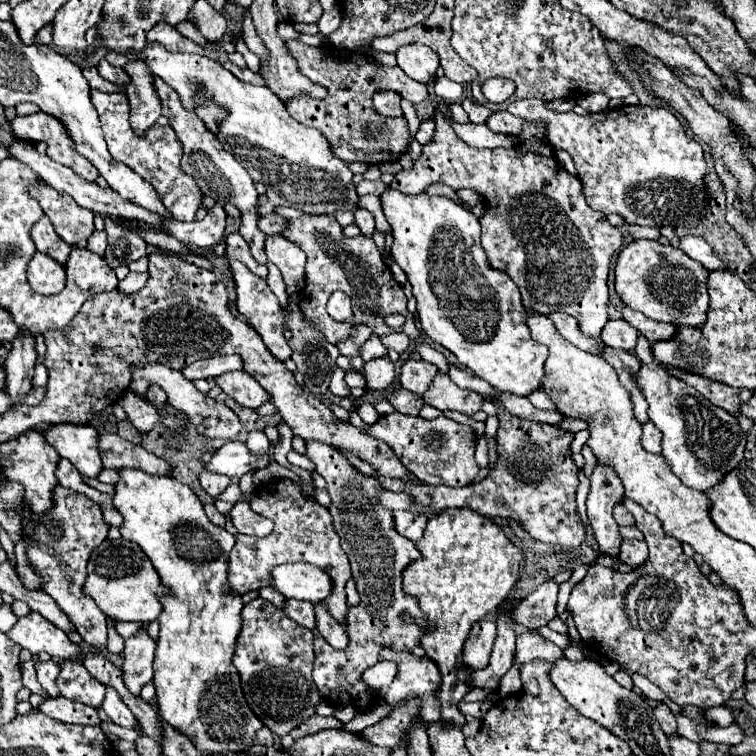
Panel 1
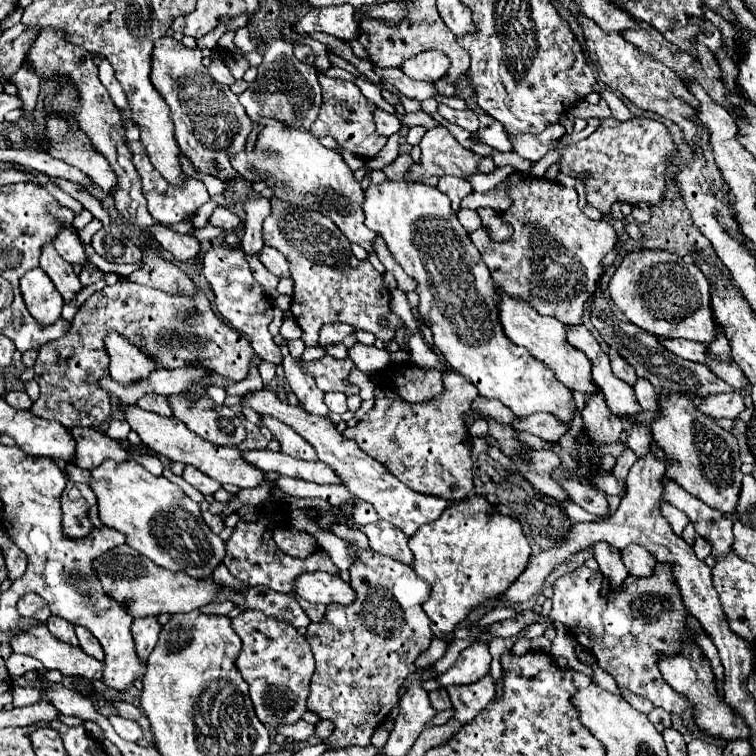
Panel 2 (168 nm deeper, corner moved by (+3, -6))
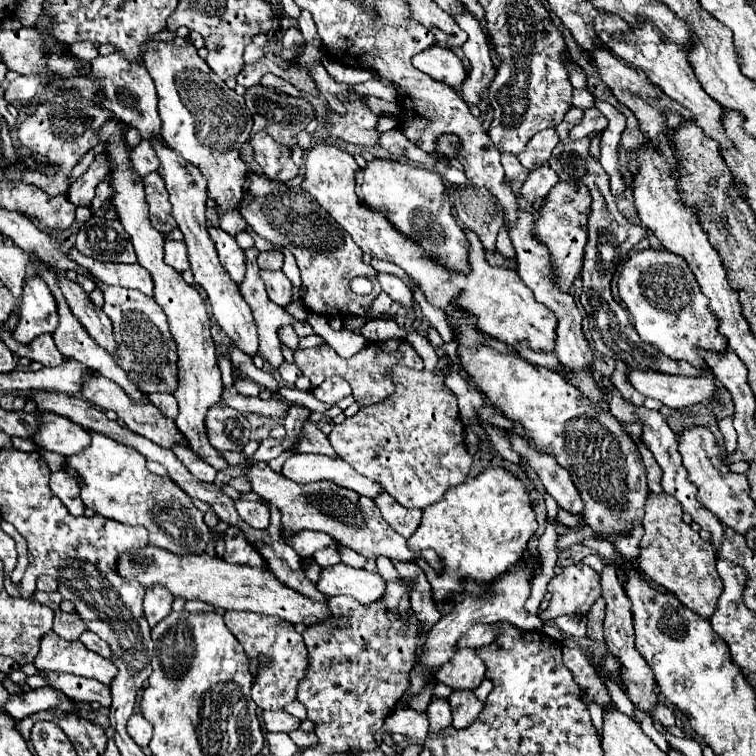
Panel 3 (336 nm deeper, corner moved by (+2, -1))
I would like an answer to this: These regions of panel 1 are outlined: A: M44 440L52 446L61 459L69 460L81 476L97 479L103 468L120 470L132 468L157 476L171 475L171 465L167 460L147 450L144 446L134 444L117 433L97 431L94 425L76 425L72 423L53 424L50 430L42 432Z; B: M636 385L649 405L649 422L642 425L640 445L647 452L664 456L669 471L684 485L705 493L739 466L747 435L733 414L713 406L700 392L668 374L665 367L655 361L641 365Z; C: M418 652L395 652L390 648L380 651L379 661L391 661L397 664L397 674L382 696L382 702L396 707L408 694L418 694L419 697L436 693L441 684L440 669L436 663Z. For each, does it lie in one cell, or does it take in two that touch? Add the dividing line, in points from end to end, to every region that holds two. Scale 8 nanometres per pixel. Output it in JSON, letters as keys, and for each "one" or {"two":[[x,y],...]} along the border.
{"A":{"two":[[100,432],[98,434],[98,451],[104,467]]},"B":{"two":[[650,420],[662,436],[660,442],[661,454]]},"C":"one"}

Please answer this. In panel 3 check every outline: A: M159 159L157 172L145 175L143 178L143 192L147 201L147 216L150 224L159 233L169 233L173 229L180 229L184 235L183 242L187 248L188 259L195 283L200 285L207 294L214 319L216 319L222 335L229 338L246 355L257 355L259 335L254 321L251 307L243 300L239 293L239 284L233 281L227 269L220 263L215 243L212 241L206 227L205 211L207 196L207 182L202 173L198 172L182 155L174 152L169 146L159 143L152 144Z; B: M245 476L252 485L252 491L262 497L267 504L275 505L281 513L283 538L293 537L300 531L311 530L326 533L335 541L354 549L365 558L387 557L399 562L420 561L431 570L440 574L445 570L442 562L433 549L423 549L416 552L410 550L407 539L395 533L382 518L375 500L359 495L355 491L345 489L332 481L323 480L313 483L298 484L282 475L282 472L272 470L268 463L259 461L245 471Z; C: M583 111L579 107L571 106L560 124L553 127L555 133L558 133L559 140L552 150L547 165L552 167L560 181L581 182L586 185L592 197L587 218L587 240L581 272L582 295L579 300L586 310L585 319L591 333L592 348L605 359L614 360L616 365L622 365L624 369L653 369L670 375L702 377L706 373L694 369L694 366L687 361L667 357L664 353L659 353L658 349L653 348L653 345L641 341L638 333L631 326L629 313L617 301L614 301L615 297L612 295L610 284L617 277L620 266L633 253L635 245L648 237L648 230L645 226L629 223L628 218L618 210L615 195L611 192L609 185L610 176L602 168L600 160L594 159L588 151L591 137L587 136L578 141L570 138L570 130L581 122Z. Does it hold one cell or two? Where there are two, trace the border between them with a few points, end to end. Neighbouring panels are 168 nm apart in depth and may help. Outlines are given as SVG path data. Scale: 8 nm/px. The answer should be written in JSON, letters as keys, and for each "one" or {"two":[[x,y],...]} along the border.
{"A":{"two":[[157,171],[164,181],[170,203],[170,214],[177,226]]},"B":"one","C":"one"}

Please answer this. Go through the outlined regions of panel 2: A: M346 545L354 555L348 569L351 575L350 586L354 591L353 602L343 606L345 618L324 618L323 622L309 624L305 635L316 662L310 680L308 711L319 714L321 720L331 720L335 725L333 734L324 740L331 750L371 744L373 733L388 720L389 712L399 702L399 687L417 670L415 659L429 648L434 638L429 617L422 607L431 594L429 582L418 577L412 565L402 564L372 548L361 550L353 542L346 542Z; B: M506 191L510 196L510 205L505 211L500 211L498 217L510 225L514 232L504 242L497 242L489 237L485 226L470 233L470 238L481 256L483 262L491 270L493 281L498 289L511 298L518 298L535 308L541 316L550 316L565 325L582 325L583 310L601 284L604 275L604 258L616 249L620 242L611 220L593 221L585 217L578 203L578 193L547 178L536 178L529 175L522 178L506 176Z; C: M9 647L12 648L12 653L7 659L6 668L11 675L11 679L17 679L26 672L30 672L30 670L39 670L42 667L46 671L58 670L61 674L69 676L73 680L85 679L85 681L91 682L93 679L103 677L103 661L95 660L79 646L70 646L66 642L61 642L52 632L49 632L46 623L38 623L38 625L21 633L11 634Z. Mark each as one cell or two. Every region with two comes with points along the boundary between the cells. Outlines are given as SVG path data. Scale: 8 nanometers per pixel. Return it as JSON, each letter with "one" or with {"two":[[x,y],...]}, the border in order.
{"A":"one","B":"one","C":{"two":[[12,653],[26,654],[35,658],[42,666]]}}

